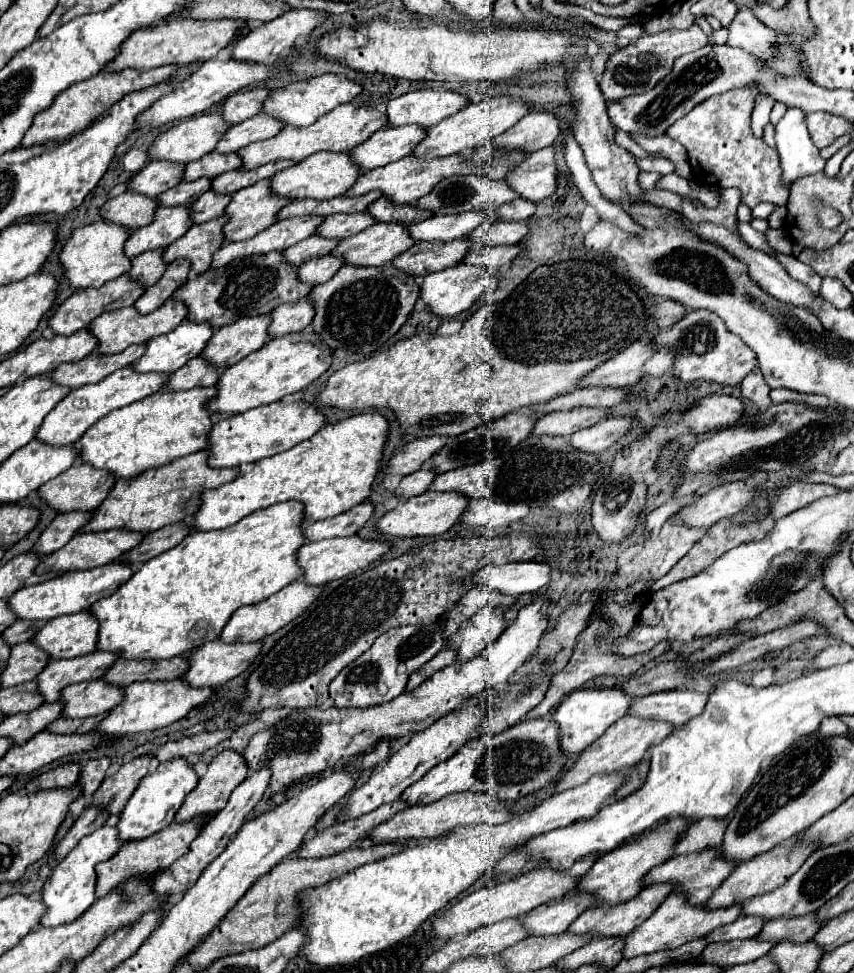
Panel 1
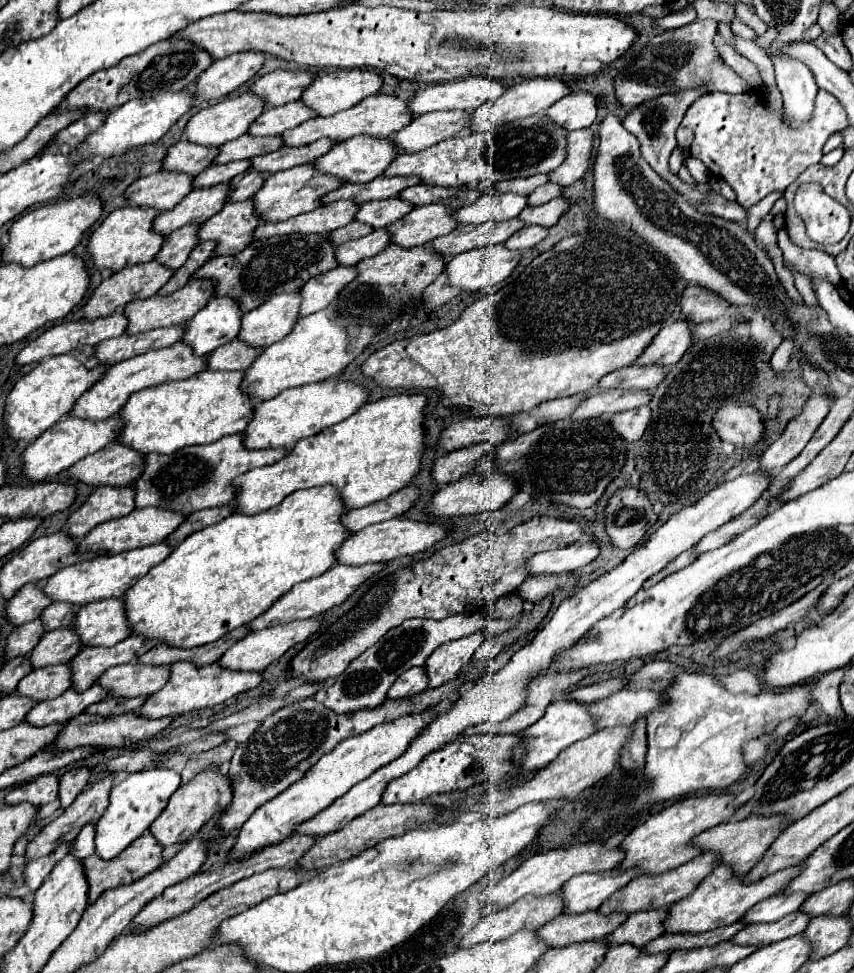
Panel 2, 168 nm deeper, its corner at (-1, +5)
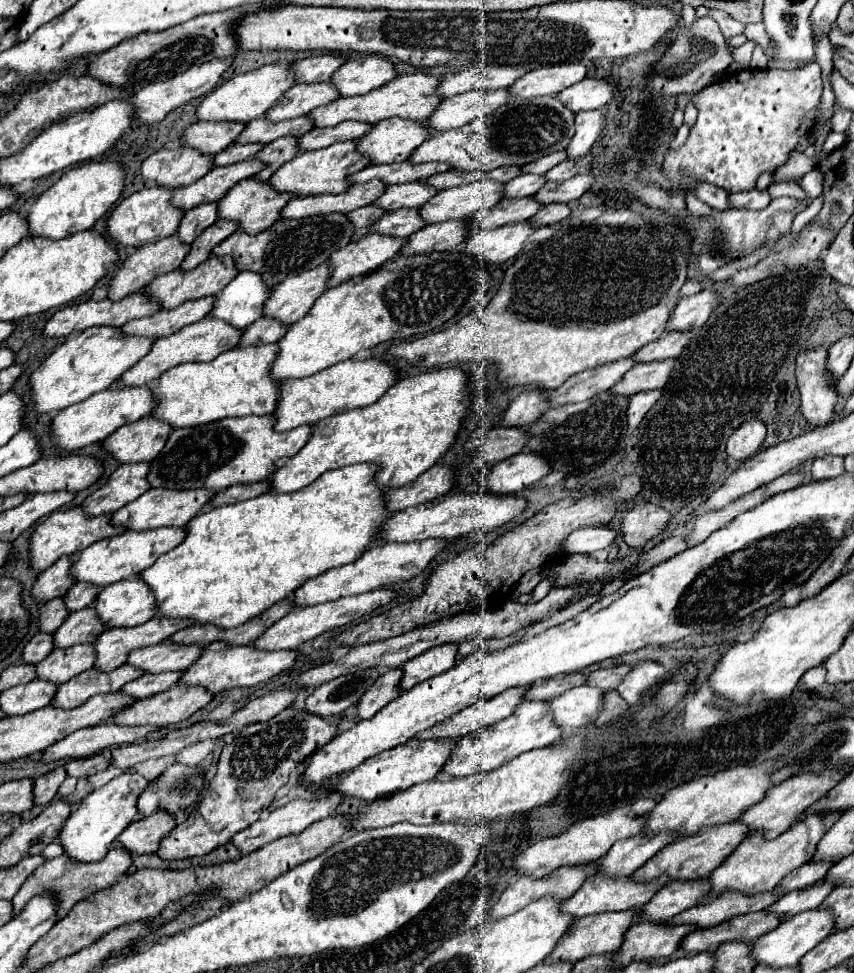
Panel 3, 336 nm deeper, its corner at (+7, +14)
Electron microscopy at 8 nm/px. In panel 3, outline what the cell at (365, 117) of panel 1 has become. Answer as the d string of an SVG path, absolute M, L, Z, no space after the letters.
M416 72L416 74L402 74L396 80L384 84L382 88L376 88L372 94L366 96L352 96L352 98L340 98L332 104L326 104L324 108L316 108L312 120L316 120L316 126L336 126L344 120L358 120L358 122L368 122L376 124L380 120L400 116L400 118L410 118L410 120L428 120L434 110L440 106L440 96L436 94L440 80L432 74L426 72Z

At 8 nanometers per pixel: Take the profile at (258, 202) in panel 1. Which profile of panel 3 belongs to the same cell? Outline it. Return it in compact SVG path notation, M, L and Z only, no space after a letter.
M344 140L344 142L336 142L328 148L320 148L320 150L312 150L312 152L300 152L300 156L296 156L296 160L290 160L290 164L284 164L284 168L280 168L272 176L270 184L278 192L292 192L298 196L322 194L322 192L344 192L350 188L350 182L346 178L350 174L366 168L368 164L370 164L370 160L356 150L356 142Z

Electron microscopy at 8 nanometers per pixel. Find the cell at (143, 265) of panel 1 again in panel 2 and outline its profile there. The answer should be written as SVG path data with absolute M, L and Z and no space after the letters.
M184 225L174 233L166 235L164 245L156 253L156 261L168 269L178 269L188 259L188 253L196 245L196 229L198 225Z

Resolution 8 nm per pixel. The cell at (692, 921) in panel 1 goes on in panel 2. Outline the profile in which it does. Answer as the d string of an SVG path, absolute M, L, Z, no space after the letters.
M716 865L714 871L708 877L704 877L704 881L700 881L700 885L688 897L676 901L670 907L668 917L662 923L664 931L666 933L704 933L704 931L712 931L712 929L718 929L724 925L732 925L752 905L776 895L776 889L780 889L780 885L784 885L784 881L790 881L792 877L796 877L796 873L800 873L800 865L782 869L752 885L742 885L740 877L728 877L728 869L724 869L724 865Z

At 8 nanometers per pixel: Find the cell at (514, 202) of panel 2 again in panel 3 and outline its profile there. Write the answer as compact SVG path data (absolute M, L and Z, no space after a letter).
M522 174L516 180L510 180L504 188L504 198L524 198L534 196L546 184L544 176L538 174Z

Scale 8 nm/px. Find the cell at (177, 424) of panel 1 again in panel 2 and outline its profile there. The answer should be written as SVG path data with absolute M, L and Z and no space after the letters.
M202 371L184 381L172 381L158 387L148 387L128 397L118 417L124 421L116 443L146 453L170 455L190 445L204 445L226 435L242 433L252 417L250 397L240 389L244 371Z

